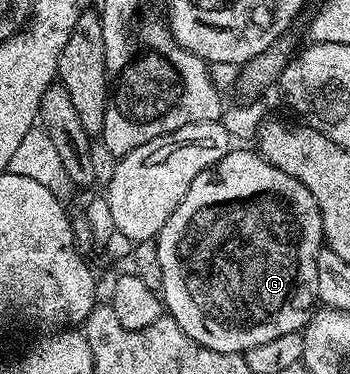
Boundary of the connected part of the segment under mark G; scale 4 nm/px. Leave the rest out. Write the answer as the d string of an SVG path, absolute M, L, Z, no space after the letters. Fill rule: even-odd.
M230 150L229 154L223 156L208 171L199 173L199 177L195 177L195 181L191 181L191 189L187 189L187 193L175 209L175 213L171 213L171 217L163 225L161 232L155 236L163 269L163 285L160 294L163 296L164 310L167 312L168 318L174 319L179 325L179 329L183 329L183 333L187 333L187 337L199 341L199 345L203 345L207 349L215 349L219 353L231 353L232 355L244 353L255 345L263 345L266 341L272 341L274 337L283 337L283 333L301 331L319 303L317 258L323 249L324 237L321 210L315 197L311 197L311 193L304 185L295 181L295 177L283 173L283 169L268 163L256 150Z

